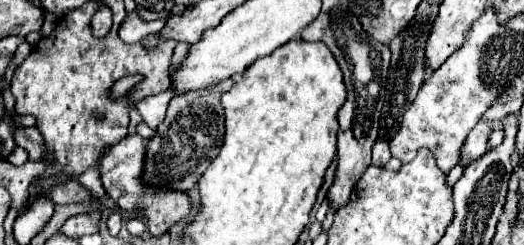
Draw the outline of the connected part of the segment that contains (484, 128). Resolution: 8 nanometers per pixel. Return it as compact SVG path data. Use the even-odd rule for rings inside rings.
M480 121L468 135L464 147L462 147L462 155L460 155L460 165L468 165L472 161L476 161L480 155L486 153L486 141L490 135L490 127L486 125L486 121Z

